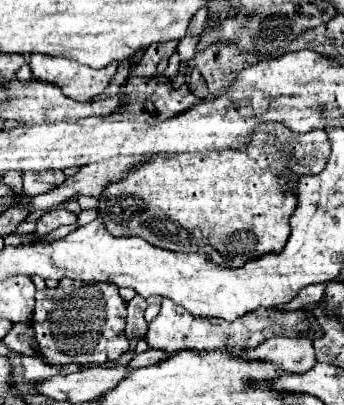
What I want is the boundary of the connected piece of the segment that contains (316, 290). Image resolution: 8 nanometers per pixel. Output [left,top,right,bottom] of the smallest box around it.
[277,282,328,310]

